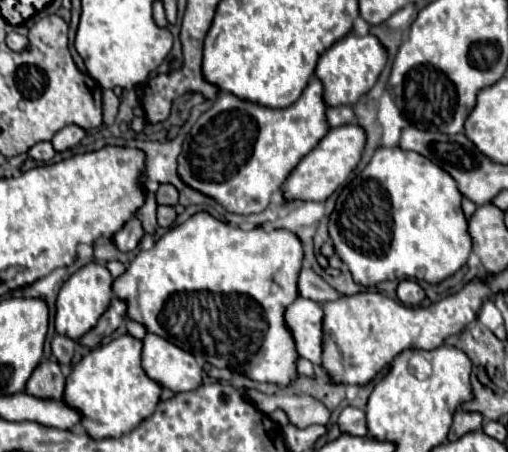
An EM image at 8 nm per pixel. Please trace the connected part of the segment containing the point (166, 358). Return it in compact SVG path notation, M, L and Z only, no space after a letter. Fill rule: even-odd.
M151 333L143 339L143 367L151 379L175 393L193 391L203 381L201 364L190 351Z

